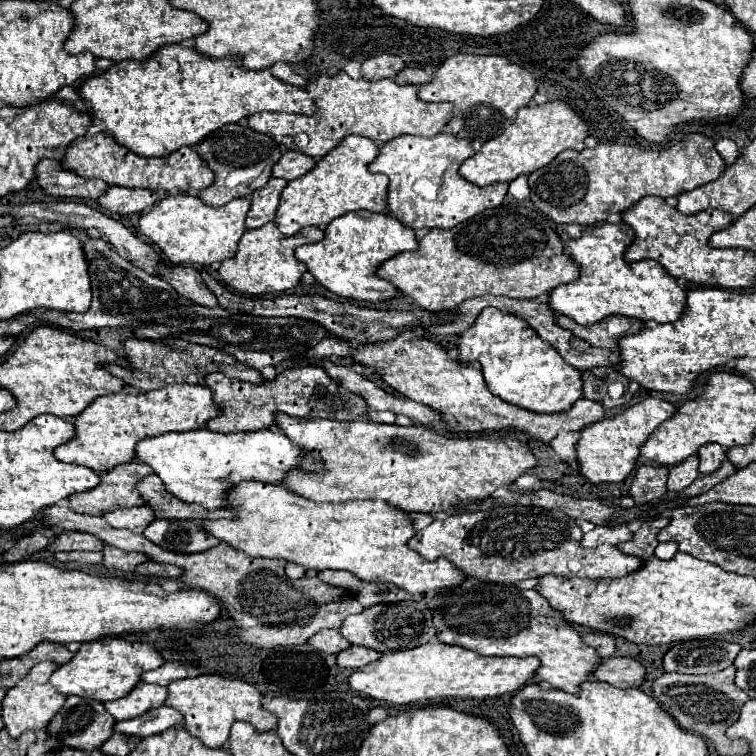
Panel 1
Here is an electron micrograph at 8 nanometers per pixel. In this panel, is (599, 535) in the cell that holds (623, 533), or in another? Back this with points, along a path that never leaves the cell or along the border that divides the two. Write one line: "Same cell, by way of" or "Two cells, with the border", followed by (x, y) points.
Same cell, by way of (611, 536)

